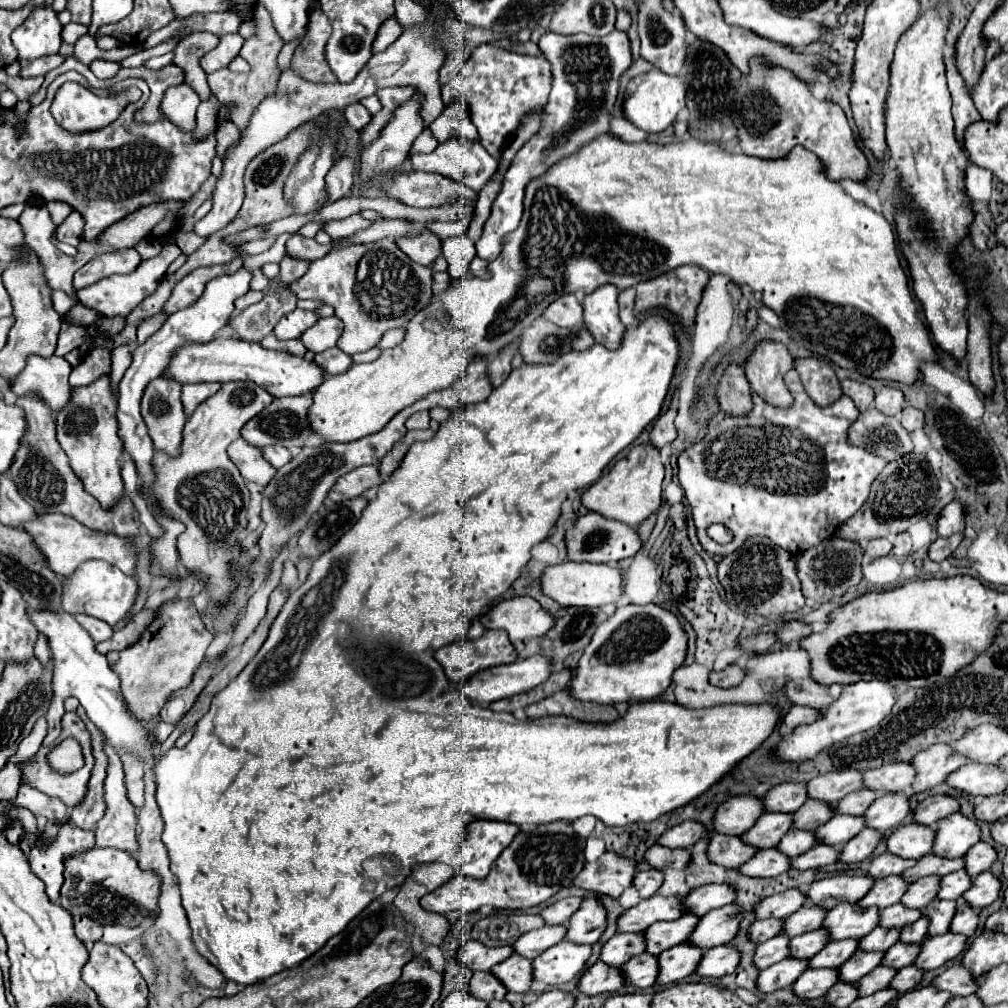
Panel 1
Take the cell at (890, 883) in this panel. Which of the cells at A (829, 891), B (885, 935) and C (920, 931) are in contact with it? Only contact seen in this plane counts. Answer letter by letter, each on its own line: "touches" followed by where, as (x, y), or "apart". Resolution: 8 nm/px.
A: touches (866, 893)
B: apart
C: apart

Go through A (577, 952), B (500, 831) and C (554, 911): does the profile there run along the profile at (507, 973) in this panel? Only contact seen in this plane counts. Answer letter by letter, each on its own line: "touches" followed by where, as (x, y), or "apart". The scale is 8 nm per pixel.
A: touches (531, 971)
B: apart
C: apart

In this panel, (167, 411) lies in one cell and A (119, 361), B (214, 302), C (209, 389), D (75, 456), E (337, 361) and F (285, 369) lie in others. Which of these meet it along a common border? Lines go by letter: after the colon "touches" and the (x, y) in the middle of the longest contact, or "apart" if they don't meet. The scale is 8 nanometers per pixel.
A: apart
B: touches (141, 413)
C: touches (182, 402)
D: apart
E: apart
F: touches (172, 379)

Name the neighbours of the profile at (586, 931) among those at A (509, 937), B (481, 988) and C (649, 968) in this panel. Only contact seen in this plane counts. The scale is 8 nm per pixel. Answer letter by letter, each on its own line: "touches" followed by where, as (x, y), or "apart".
A: apart
B: apart
C: apart

